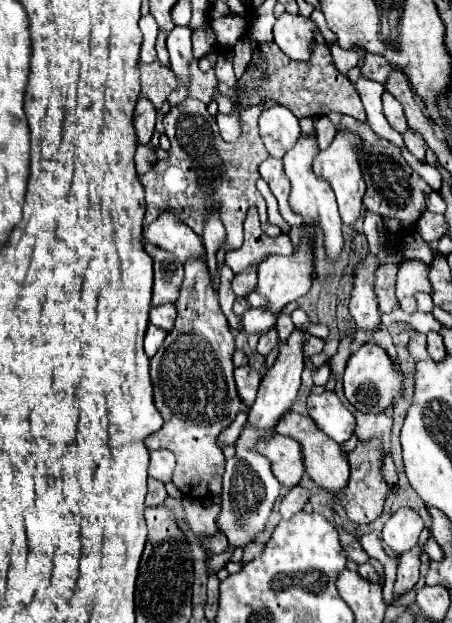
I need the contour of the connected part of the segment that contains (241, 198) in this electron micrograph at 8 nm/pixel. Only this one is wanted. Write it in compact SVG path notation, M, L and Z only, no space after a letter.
M186 98L184 102L172 106L170 112L164 116L164 130L166 130L166 136L170 138L170 142L172 142L170 156L164 162L158 162L150 172L146 172L144 176L140 176L140 182L142 182L144 190L146 190L146 218L144 220L150 224L152 220L156 220L156 216L162 210L172 210L172 212L178 214L178 218L182 222L186 222L190 228L194 228L196 234L202 234L204 220L206 220L208 210L214 208L216 204L220 204L220 218L222 218L222 224L226 228L226 234L228 234L226 236L226 246L228 246L228 250L236 250L242 244L242 222L246 218L246 212L248 212L248 208L256 206L260 210L262 230L268 236L278 236L280 234L280 228L268 222L266 202L264 202L262 194L256 188L256 180L260 178L258 166L268 158L268 152L266 152L266 148L262 144L262 138L258 134L258 116L260 116L260 112L264 108L270 108L274 104L276 104L274 100L268 100L264 106L244 110L242 112L242 136L236 142L224 142L222 140L220 130L216 126L216 120L206 110L206 104L204 102L200 102L196 98Z

